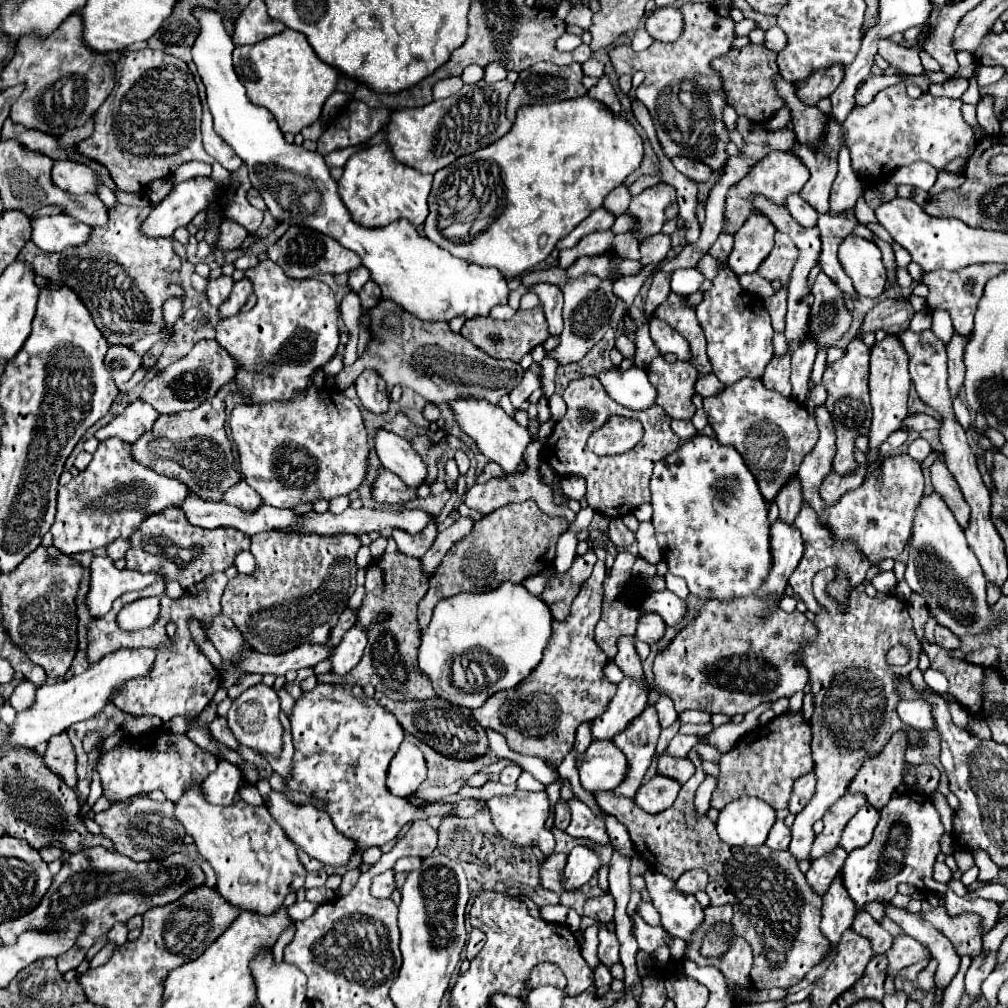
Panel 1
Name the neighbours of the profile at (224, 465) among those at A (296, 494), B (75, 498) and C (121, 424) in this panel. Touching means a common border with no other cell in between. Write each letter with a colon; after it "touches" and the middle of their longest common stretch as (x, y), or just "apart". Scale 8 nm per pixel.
A: touches (228, 431)
B: touches (159, 473)
C: touches (146, 431)

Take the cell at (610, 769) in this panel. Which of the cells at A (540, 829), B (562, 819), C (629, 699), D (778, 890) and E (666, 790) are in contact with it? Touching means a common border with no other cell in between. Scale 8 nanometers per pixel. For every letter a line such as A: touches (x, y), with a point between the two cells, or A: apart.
A: apart
B: apart
C: touches (602, 740)
D: touches (603, 790)
E: apart

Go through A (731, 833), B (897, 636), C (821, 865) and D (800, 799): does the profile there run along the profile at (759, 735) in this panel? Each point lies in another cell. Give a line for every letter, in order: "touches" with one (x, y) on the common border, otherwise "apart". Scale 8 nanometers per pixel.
A: touches (750, 796)
B: touches (810, 745)
C: apart
D: touches (793, 784)

